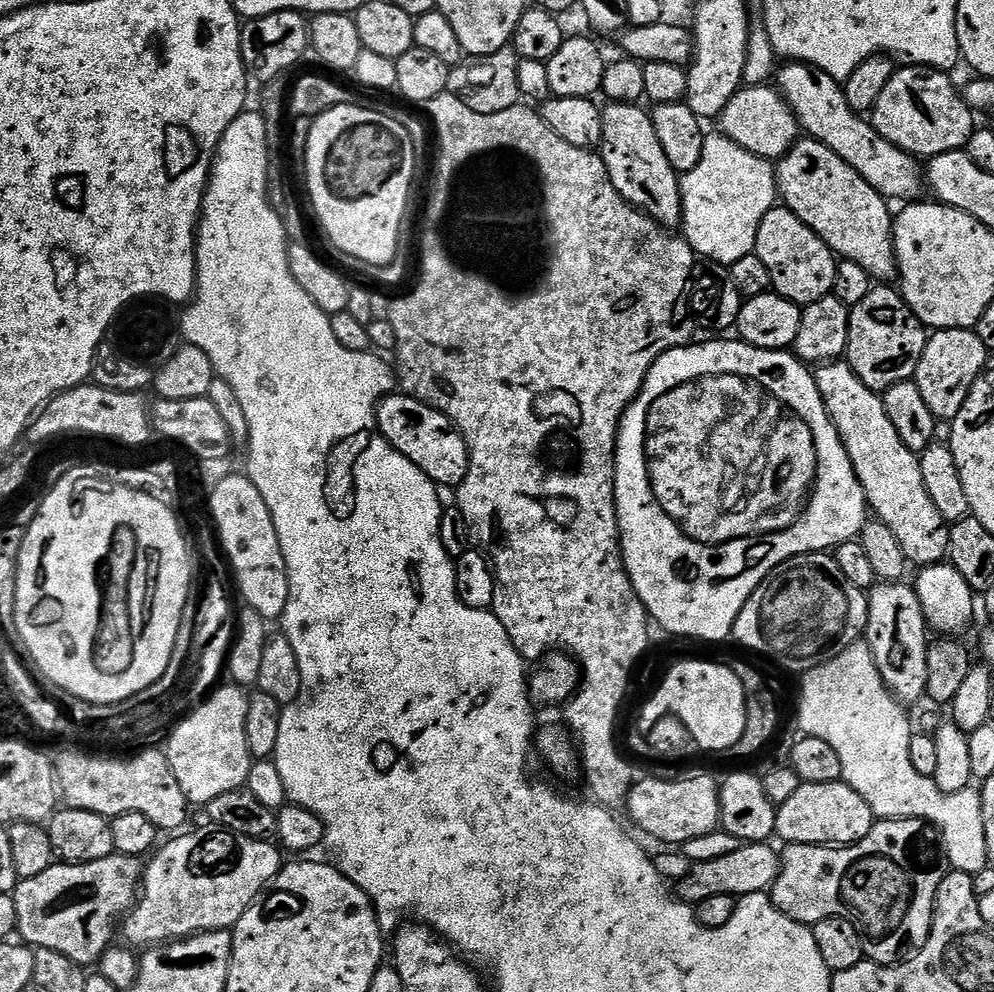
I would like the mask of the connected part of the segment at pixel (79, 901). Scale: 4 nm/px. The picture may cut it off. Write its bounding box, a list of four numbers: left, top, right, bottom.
[11,854,145,965]

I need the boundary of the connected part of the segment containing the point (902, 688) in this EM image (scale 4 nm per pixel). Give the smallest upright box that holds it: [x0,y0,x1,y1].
[866,582,930,706]

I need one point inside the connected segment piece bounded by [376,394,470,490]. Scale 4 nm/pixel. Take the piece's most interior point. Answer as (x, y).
(419, 432)

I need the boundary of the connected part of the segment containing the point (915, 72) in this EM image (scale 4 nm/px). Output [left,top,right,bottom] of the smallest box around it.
[870,66,978,158]

